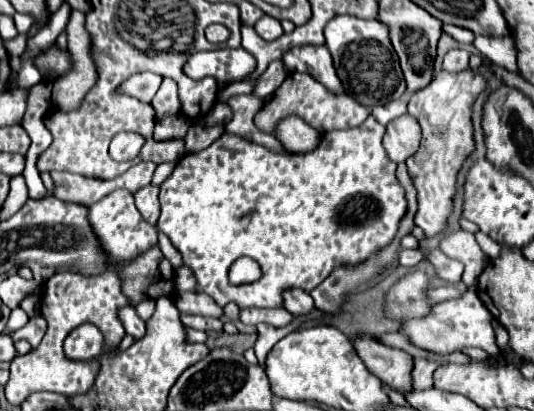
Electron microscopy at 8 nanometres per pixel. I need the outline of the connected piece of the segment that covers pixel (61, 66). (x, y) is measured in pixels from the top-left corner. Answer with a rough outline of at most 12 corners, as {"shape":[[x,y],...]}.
{"shape":[[53,45],[35,59],[45,79],[45,71],[57,77],[69,69],[69,53]]}

